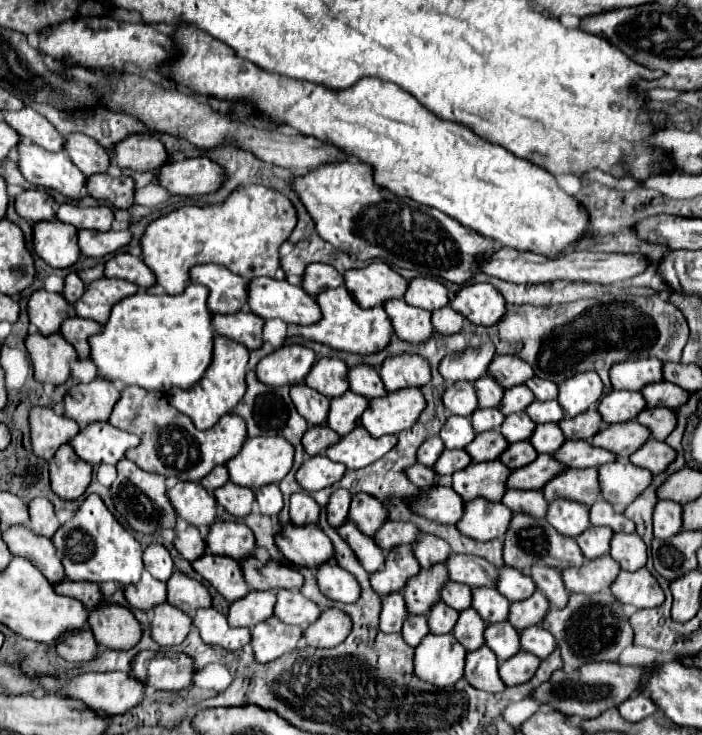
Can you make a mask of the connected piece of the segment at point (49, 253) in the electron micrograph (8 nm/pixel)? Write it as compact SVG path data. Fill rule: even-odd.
M59 220L33 226L33 248L53 268L71 268L81 256L77 230Z

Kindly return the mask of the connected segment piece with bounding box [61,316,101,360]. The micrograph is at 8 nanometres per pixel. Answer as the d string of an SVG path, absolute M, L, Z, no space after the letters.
M69 318L63 322L61 326L61 334L63 338L75 346L77 354L81 360L89 360L91 352L89 352L89 336L101 332L101 324L93 322L93 320L87 320L87 318Z

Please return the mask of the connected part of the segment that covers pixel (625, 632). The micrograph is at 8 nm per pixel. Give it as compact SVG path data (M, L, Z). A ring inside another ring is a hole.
M609 590L591 596L571 594L563 610L549 610L543 628L555 636L565 670L577 670L589 662L617 662L623 648L633 644L633 628L623 614L623 604Z

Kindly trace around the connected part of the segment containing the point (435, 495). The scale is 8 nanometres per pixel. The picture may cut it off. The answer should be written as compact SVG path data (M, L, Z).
M435 486L429 492L423 492L421 498L413 500L413 510L417 510L421 516L441 522L441 524L457 524L463 518L465 502L463 498L447 486Z

